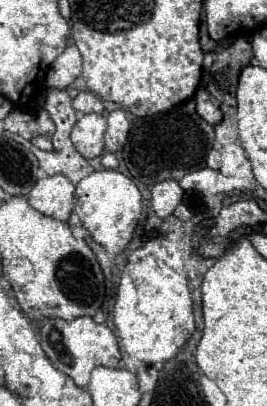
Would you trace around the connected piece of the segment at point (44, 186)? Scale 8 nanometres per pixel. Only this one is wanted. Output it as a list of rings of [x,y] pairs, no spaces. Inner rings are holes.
[[[62,174],[46,176],[32,186],[32,190],[28,194],[28,202],[34,210],[38,210],[50,218],[66,222],[76,204],[75,188],[76,184],[70,182]]]

